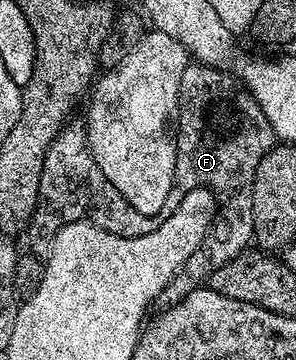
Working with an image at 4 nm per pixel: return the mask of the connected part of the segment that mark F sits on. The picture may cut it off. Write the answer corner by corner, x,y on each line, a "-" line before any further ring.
205,65
184,69
178,90
176,108
176,173
177,186
182,189
209,187
214,193
216,214
206,240
195,249
192,257
168,281
160,296
163,304
178,303
184,296
197,291
220,265
232,261
247,250
254,239
252,217
252,185
256,165
276,145
276,136
264,109
250,96
237,78
226,76
225,70

